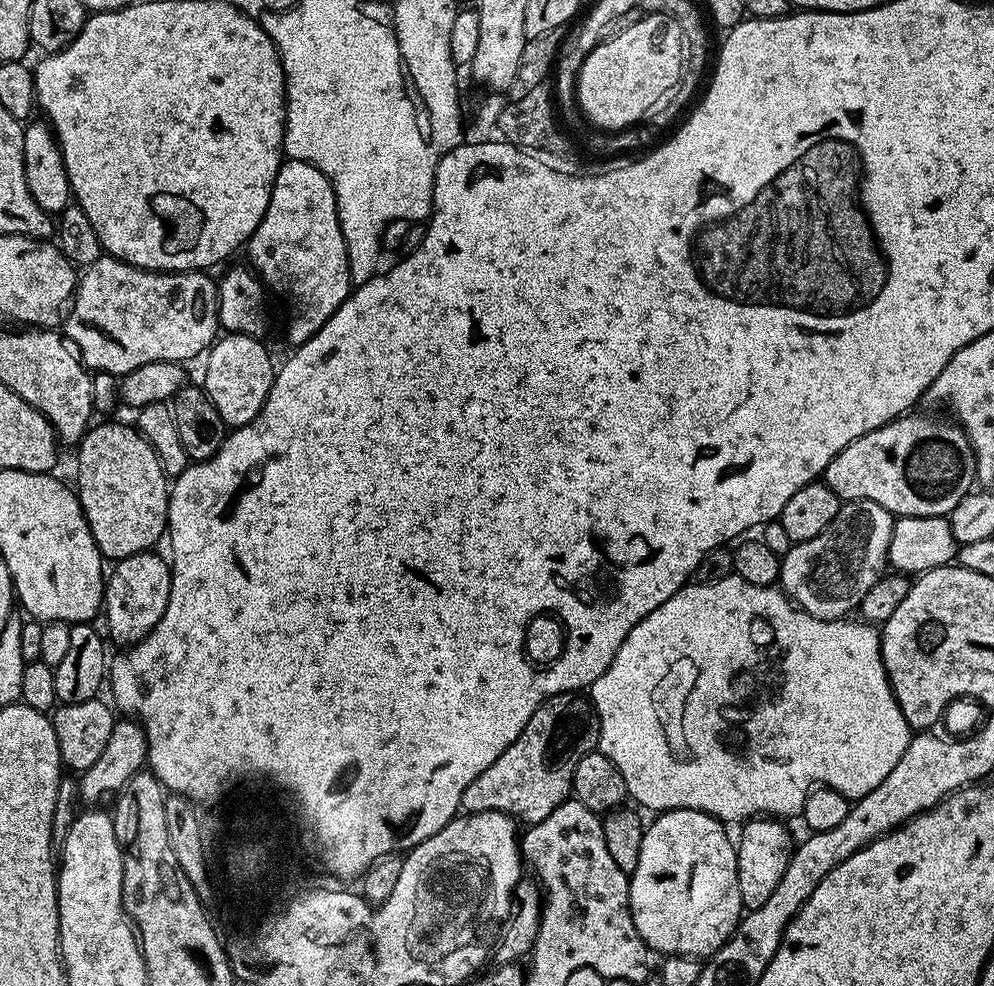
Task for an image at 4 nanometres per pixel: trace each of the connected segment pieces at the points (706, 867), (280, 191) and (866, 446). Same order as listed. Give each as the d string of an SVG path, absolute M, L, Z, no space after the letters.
M679 808L678 810L661 812L655 817L655 819L656 821L654 821L653 824L649 823L644 829L644 837L642 838L642 854L638 854L638 866L630 873L630 879L628 881L628 885L630 886L630 910L632 911L632 917L634 918L634 926L638 930L640 937L643 938L644 943L648 945L649 949L651 949L653 953L660 952L659 954L663 954L664 956L695 956L697 958L711 958L711 956L715 954L715 952L717 952L717 950L720 949L732 936L732 931L736 929L736 924L740 921L742 909L744 908L742 894L738 890L738 866L736 865L736 846L733 837L728 837L728 832L724 829L727 827L725 827L721 821L715 820L715 818L713 818L710 814L699 812L698 810L682 810Z
M291 158L281 163L274 178L270 202L262 222L248 239L246 253L252 261L251 267L269 289L277 288L288 300L288 340L292 346L305 344L331 316L342 306L342 302L353 291L354 285L348 269L346 242L342 238L342 226L336 209L336 195L332 183L310 162Z
M905 414L850 442L826 466L822 483L841 501L878 502L893 517L947 516L977 483L976 455L963 428L940 416Z

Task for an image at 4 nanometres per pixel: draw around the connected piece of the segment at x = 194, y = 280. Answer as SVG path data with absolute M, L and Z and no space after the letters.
M102 254L79 273L76 291L62 320L63 335L74 345L85 368L93 373L108 372L112 378L128 376L146 362L189 362L195 356L203 357L221 331L218 284L208 275L204 270L149 272Z

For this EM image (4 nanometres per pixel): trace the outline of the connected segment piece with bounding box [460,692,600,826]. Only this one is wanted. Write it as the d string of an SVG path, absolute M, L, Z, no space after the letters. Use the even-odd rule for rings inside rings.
M563 692L549 700L543 700L538 710L534 710L530 722L526 722L522 734L518 734L512 745L493 764L486 766L486 770L482 770L482 774L478 774L478 778L474 778L470 786L466 786L460 799L460 807L468 814L505 812L517 821L525 820L525 825L528 826L542 822L542 818L547 818L553 810L558 810L558 806L562 806L562 802L572 796L574 766L578 766L578 762L582 762L586 754L597 751L599 743L600 719L587 695Z

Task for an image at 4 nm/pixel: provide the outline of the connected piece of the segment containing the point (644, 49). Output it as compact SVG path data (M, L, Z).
M649 12L640 22L605 40L580 68L576 104L596 130L619 132L639 125L640 113L676 80L680 23L664 12Z

